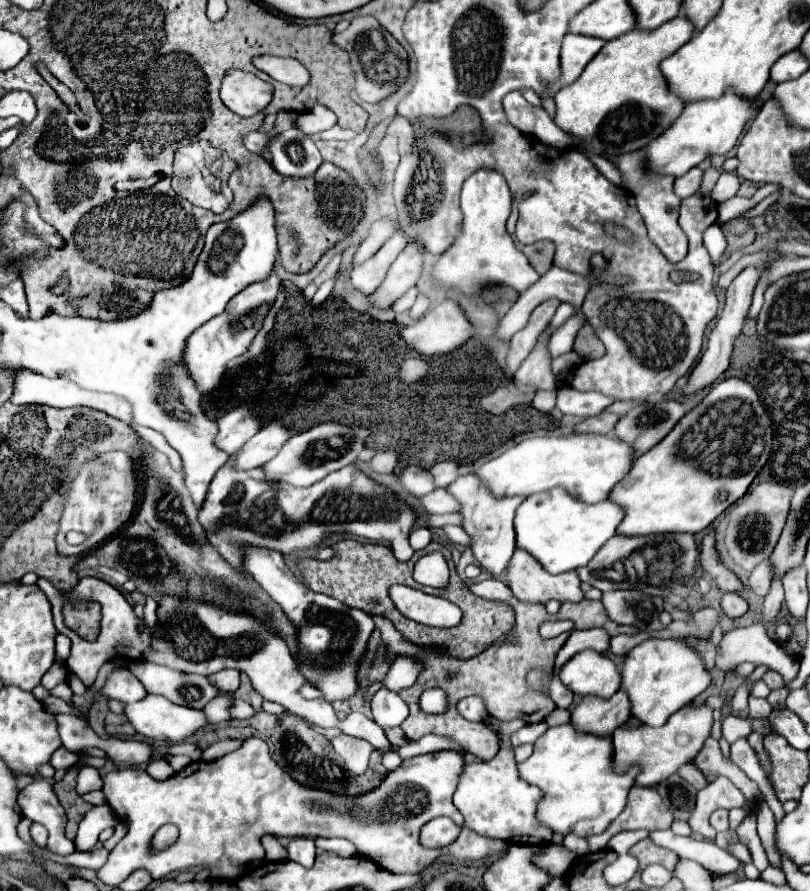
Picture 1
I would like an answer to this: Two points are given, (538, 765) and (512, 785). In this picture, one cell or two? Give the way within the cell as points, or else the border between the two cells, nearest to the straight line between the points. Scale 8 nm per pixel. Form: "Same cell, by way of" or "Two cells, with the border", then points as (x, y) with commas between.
Two cells, with the border (518, 763), (517, 768), (520, 777), (525, 782), (539, 787), (544, 792), (544, 800), (538, 805), (536, 817), (539, 822), (551, 828), (554, 833)

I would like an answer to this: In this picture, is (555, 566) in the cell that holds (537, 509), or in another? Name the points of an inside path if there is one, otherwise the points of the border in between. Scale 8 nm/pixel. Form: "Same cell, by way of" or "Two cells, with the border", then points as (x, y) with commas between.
Same cell, by way of (556, 566)

